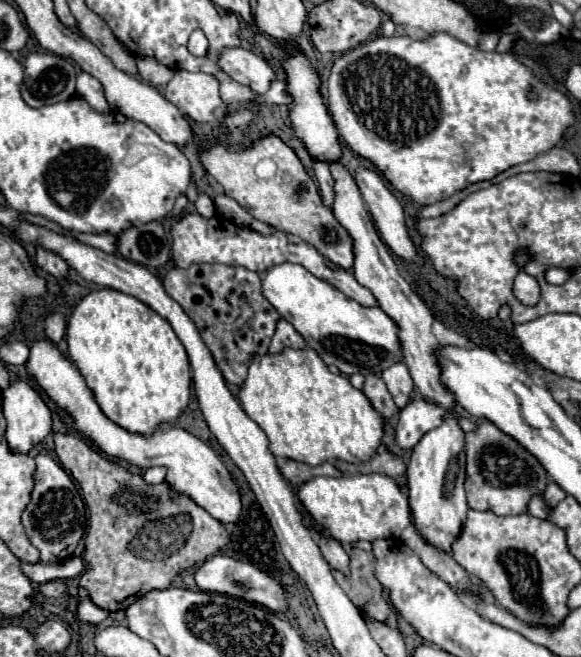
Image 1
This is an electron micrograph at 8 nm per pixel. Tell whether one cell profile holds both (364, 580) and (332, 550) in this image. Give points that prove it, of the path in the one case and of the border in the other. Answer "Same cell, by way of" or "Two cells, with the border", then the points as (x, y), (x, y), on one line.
Two cells, with the border (333, 570), (342, 572), (344, 576), (350, 576), (351, 574), (350, 555), (349, 553), (347, 553), (347, 550), (344, 546)

